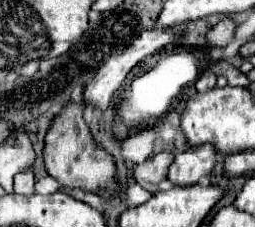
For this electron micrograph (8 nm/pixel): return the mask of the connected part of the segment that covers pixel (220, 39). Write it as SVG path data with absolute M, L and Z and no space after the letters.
M223 17L217 25L213 25L205 39L207 39L207 47L227 47L233 39L235 39L235 29L237 29L237 23L229 17Z

